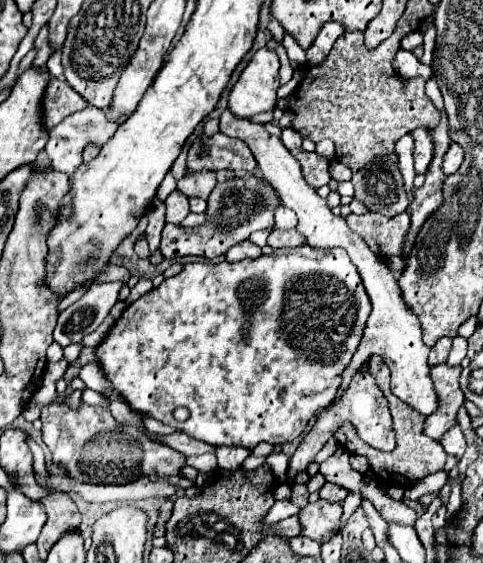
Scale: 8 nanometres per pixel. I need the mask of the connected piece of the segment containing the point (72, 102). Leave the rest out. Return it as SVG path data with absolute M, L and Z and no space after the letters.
M51 78L45 92L45 102L43 102L45 128L57 126L63 118L83 110L85 106L87 106L85 98L81 98L81 94L77 94L67 82Z

